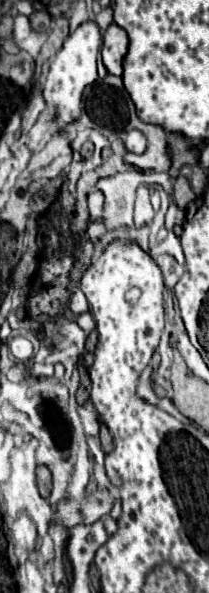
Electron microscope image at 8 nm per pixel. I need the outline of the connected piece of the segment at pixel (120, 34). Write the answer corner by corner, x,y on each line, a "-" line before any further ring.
112,23
104,31
104,47
102,47
102,61
112,75
122,75
122,59
128,51
128,35
122,27

